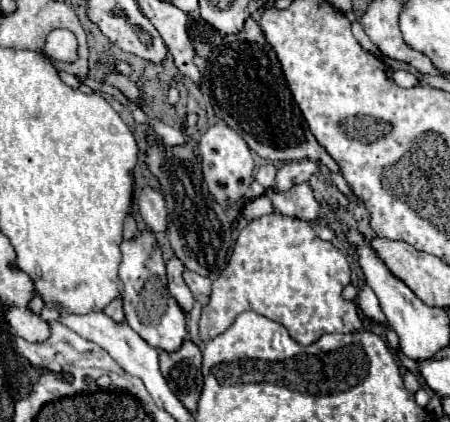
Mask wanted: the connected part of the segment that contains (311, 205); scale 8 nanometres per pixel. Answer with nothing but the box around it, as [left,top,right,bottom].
[266,183,322,221]

